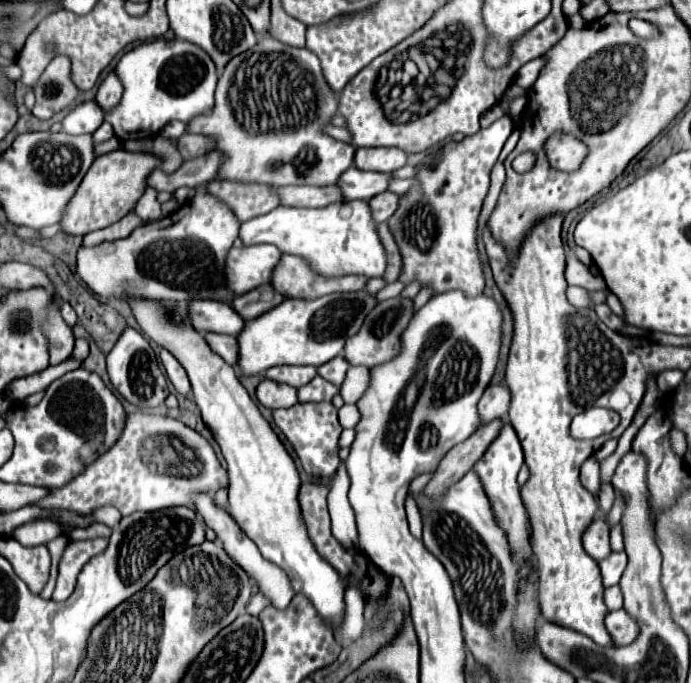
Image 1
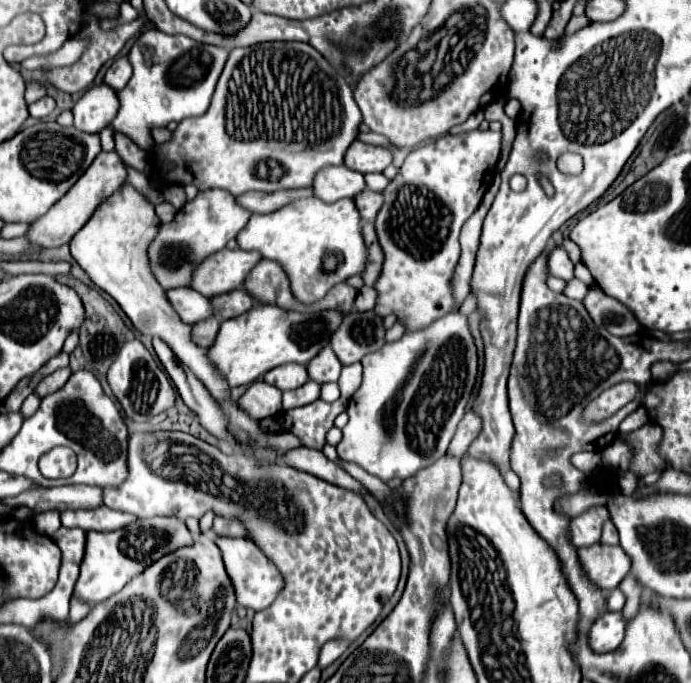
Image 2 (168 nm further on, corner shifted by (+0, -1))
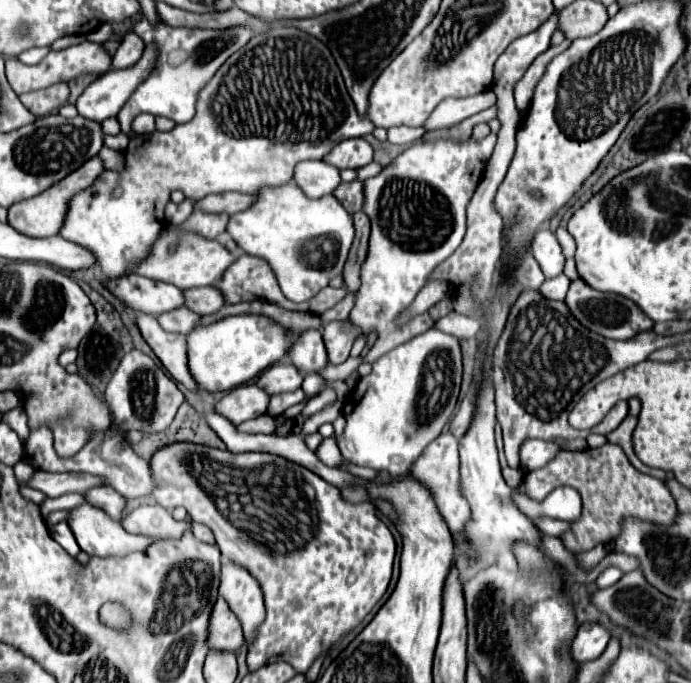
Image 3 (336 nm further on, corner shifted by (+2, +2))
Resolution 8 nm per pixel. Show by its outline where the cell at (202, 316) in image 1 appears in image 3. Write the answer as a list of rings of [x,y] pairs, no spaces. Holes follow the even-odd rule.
[[[122,275],[122,279],[114,283],[114,287],[110,287],[110,283],[104,283],[104,287],[124,305],[150,315],[160,315],[164,311],[182,307],[184,303],[180,289],[142,275]]]

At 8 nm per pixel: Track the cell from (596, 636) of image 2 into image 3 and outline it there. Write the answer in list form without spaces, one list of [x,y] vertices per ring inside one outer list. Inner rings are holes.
[[[582,623],[574,637],[572,659],[574,663],[586,663],[598,659],[610,641],[610,633],[598,623]]]

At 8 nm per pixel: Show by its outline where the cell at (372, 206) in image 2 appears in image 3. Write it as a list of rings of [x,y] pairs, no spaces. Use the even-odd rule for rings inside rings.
[[[354,179],[350,183],[340,183],[336,189],[334,189],[334,197],[342,203],[342,207],[352,215],[356,211],[362,209],[362,203],[364,203],[364,187],[362,187],[362,181]]]

